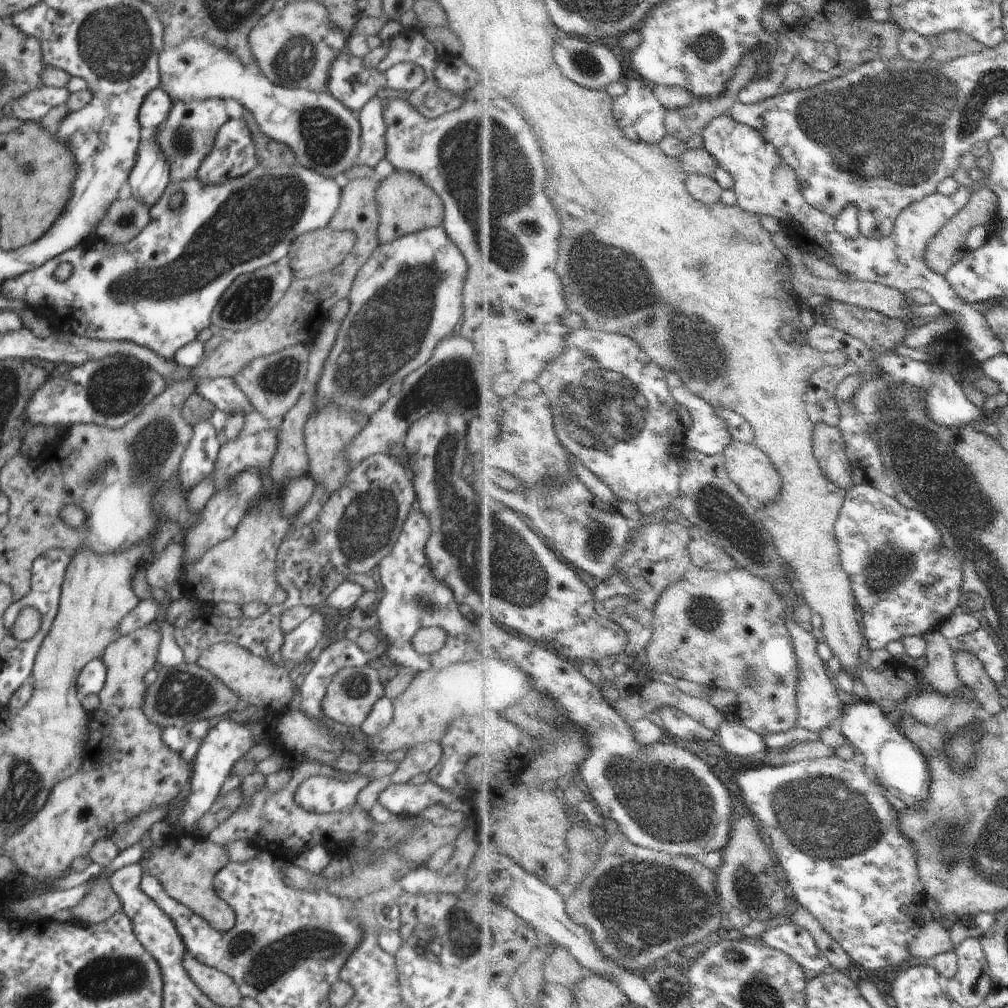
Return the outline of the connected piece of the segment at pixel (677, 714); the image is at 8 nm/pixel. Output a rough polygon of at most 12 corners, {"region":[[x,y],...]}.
{"region":[[673,706],[659,722],[684,740],[717,740],[718,732]]}

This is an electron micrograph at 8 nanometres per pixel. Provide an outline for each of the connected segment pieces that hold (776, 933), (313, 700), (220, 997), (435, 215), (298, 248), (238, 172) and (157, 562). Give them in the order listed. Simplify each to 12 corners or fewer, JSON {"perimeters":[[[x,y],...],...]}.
{"perimeters":[[[778,922],[759,941],[818,975],[833,962],[813,934]],[[346,638],[314,660],[300,687],[301,708],[323,717],[321,702],[340,669],[366,665],[370,656]],[[188,951],[182,965],[198,989],[224,1007],[243,996],[233,978],[198,962]],[[412,173],[381,179],[378,242],[443,224],[441,198]],[[329,226],[301,234],[287,254],[294,278],[340,266],[353,232]],[[242,118],[225,122],[196,174],[204,186],[248,174],[259,162]],[[170,541],[147,569],[164,589],[180,576],[182,544]]]}

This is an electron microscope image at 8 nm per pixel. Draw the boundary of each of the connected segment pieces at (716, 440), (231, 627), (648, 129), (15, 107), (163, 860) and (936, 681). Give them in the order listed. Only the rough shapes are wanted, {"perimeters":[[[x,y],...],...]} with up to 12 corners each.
{"perimeters":[[[676,371],[672,394],[690,410],[688,448],[724,453],[736,439],[728,419]],[[284,607],[261,617],[216,613],[173,627],[184,662],[196,663],[212,642],[240,645],[255,655],[278,655]],[[646,79],[625,80],[614,116],[634,142],[666,138],[668,109]],[[42,84],[7,103],[2,117],[38,122],[69,93]],[[174,832],[144,872],[217,931],[234,926],[214,875],[230,861],[208,837]],[[940,629],[924,633],[929,665],[922,678],[943,695],[964,687],[956,650]]]}

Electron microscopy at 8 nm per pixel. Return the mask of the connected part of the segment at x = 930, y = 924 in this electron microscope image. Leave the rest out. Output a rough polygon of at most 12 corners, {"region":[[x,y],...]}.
{"region":[[926,921],[911,945],[916,958],[932,960],[957,948],[949,932]]}

